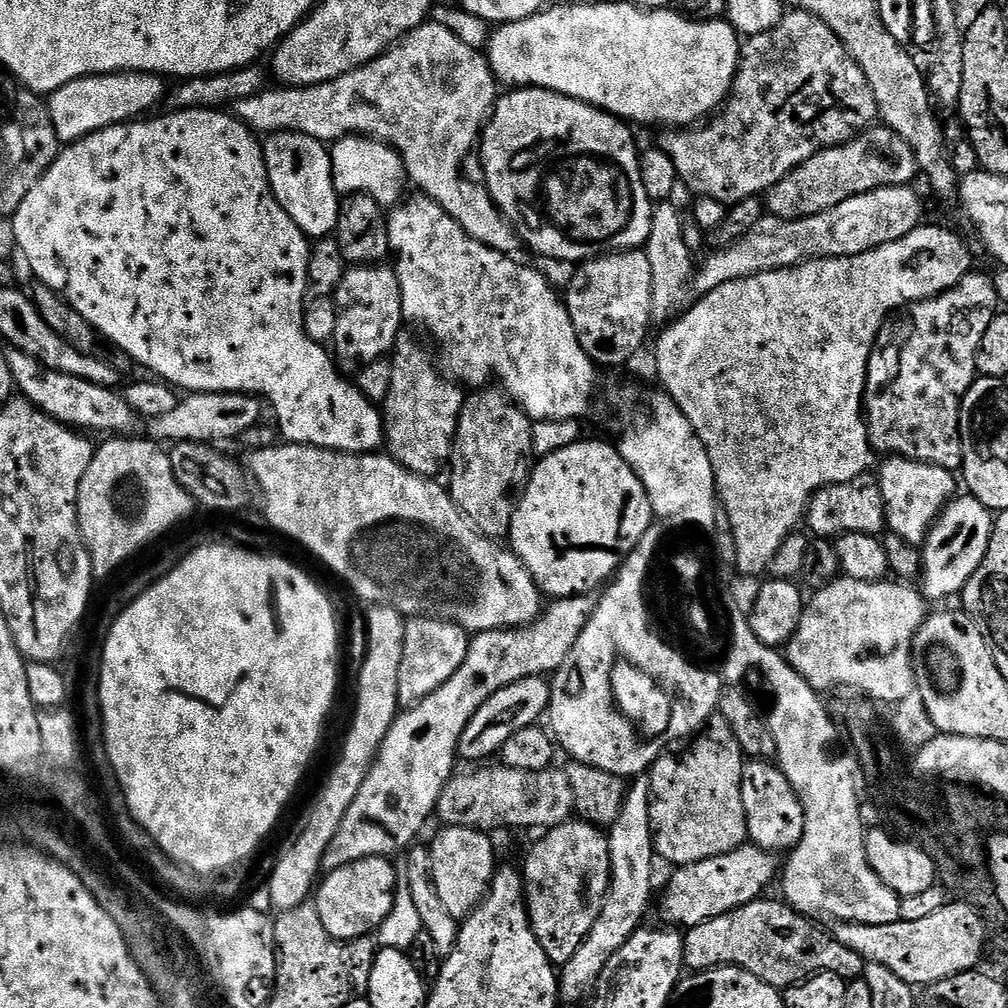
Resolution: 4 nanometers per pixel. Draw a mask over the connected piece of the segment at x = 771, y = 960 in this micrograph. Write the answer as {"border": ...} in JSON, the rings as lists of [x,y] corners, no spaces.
{"border":[[[768,899],[751,900],[746,906],[687,929],[685,965],[696,974],[725,966],[741,968],[777,990],[790,988],[818,972],[856,978],[865,971],[866,961],[853,948],[841,944],[831,931],[823,932],[818,925],[811,924],[807,915],[787,903]]]}

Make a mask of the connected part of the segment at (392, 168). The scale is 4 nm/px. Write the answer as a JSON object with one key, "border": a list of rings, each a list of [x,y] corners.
{"border":[[[353,134],[335,141],[330,148],[334,186],[341,194],[363,194],[377,200],[381,206],[396,206],[405,195],[406,173],[404,162],[395,148],[370,136]]]}

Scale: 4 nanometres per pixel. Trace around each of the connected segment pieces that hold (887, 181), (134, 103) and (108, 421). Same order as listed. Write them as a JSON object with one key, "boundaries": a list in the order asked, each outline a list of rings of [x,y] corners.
{"boundaries":[[[[873,126],[865,128],[845,144],[835,144],[832,148],[815,152],[793,172],[786,174],[786,178],[777,180],[766,193],[766,208],[771,215],[783,220],[810,218],[838,206],[838,202],[846,202],[846,198],[870,190],[911,185],[915,176],[918,176],[918,169],[912,147],[896,132]]],[[[109,72],[107,76],[81,76],[51,93],[48,116],[56,139],[61,145],[75,144],[77,140],[115,124],[127,124],[133,118],[143,117],[166,96],[165,81],[150,72]]],[[[9,347],[6,355],[8,368],[12,371],[12,382],[18,389],[19,395],[30,401],[35,408],[47,413],[53,420],[57,420],[59,424],[76,430],[93,428],[96,432],[116,434],[119,433],[116,432],[119,428],[128,428],[132,420],[134,421],[134,413],[130,410],[130,406],[126,406],[119,391],[45,368],[33,356],[28,356],[14,347]]]]}

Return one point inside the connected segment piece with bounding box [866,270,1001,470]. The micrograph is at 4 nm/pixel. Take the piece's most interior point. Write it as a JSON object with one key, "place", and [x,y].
{"place":[919,418]}

